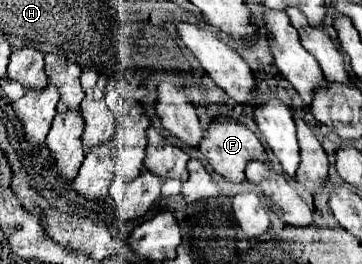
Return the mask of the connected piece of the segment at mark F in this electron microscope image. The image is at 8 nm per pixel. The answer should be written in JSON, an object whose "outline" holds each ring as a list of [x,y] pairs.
{"outline":[[[216,119],[214,125],[206,131],[206,137],[200,143],[200,151],[204,153],[204,157],[208,159],[212,169],[230,183],[244,181],[244,169],[246,169],[248,161],[254,161],[254,159],[268,161],[266,149],[258,141],[258,137],[250,129],[246,129],[244,125],[240,125],[238,121],[232,121],[232,119]]]}

